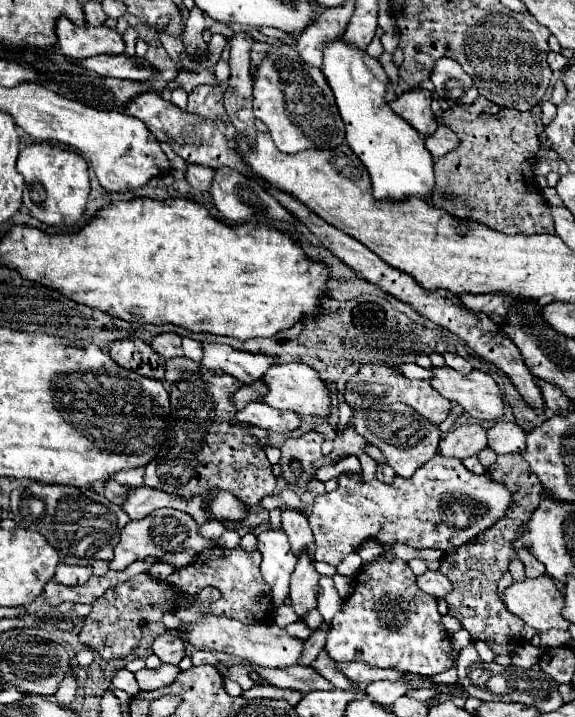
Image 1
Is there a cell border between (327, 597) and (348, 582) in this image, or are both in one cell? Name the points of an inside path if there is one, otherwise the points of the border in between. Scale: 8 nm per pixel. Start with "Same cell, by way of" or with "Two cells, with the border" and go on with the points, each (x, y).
Two cells, with the border (333, 578), (335, 588), (337, 589), (339, 597), (341, 597), (341, 599), (343, 600)

